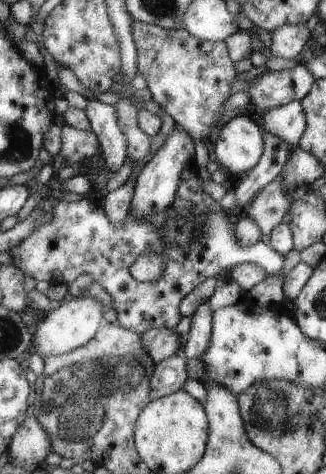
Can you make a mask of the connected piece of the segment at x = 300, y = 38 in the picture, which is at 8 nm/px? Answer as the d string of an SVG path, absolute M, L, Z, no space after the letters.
M287 24L271 31L269 51L275 57L295 60L310 37L305 25Z

